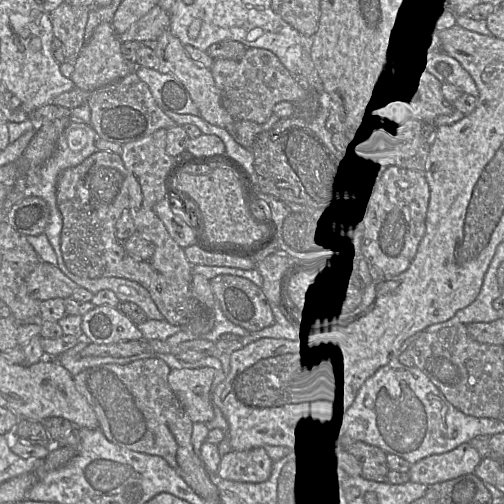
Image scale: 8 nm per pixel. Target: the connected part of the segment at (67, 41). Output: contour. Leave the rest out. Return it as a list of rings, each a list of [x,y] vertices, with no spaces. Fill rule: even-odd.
[[[65,1],[49,12],[54,37],[64,45],[68,61],[73,61],[84,46],[88,15],[88,7],[73,6]]]

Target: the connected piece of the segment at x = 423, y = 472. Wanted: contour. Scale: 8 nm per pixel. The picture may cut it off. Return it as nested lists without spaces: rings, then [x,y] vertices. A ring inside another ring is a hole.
[[[464,443],[449,452],[428,456],[412,465],[410,481],[431,486],[473,474],[482,459],[470,443]]]

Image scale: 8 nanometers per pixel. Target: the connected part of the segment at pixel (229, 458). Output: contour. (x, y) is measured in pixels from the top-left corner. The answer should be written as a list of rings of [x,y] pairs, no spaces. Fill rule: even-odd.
[[[264,447],[233,450],[222,456],[217,474],[225,480],[261,483],[269,479],[273,463]]]

